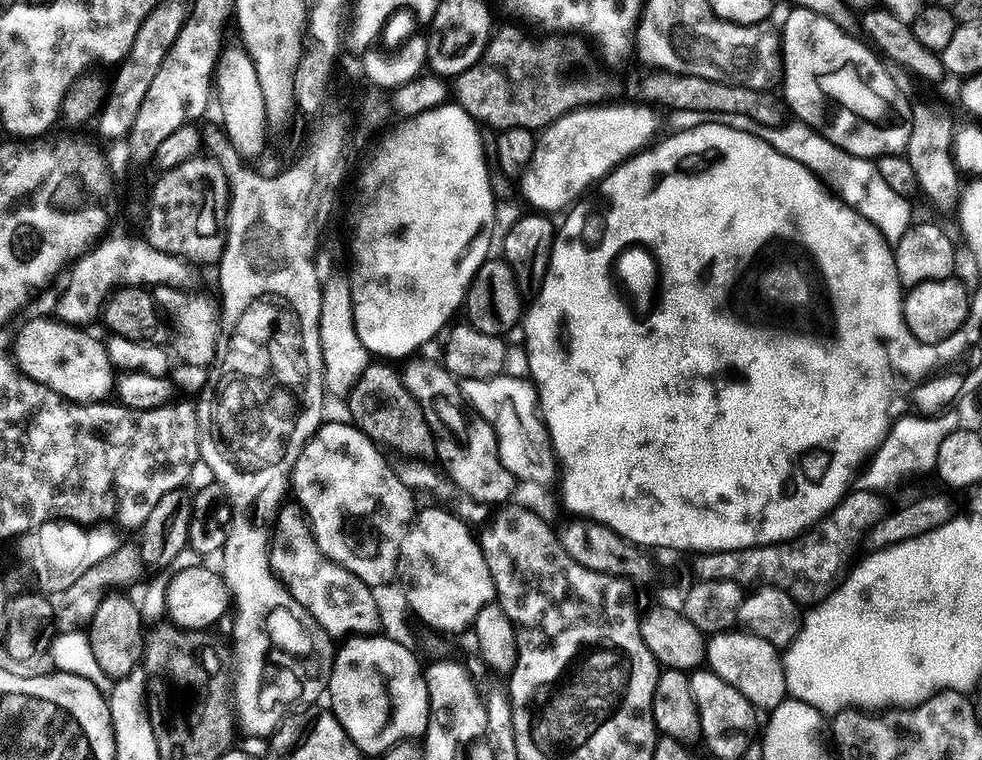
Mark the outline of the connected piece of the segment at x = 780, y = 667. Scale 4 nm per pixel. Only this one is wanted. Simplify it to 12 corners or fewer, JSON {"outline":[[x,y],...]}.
{"outline":[[743,630],[715,633],[707,667],[757,710],[788,696],[781,653]]}

